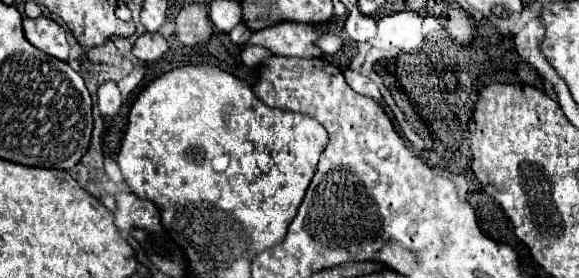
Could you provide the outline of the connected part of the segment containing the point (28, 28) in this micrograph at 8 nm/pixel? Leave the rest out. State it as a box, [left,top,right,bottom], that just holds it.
[23,16,69,62]

